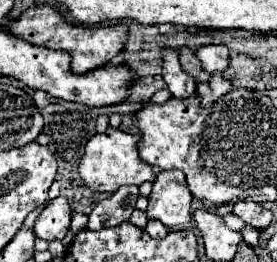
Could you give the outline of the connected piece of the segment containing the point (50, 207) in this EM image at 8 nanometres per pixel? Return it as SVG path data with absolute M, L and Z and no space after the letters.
M58 195L56 199L48 201L46 209L36 219L34 233L36 237L46 239L46 241L54 241L54 239L62 241L70 229L70 219L72 219L72 209L70 209L68 199Z

